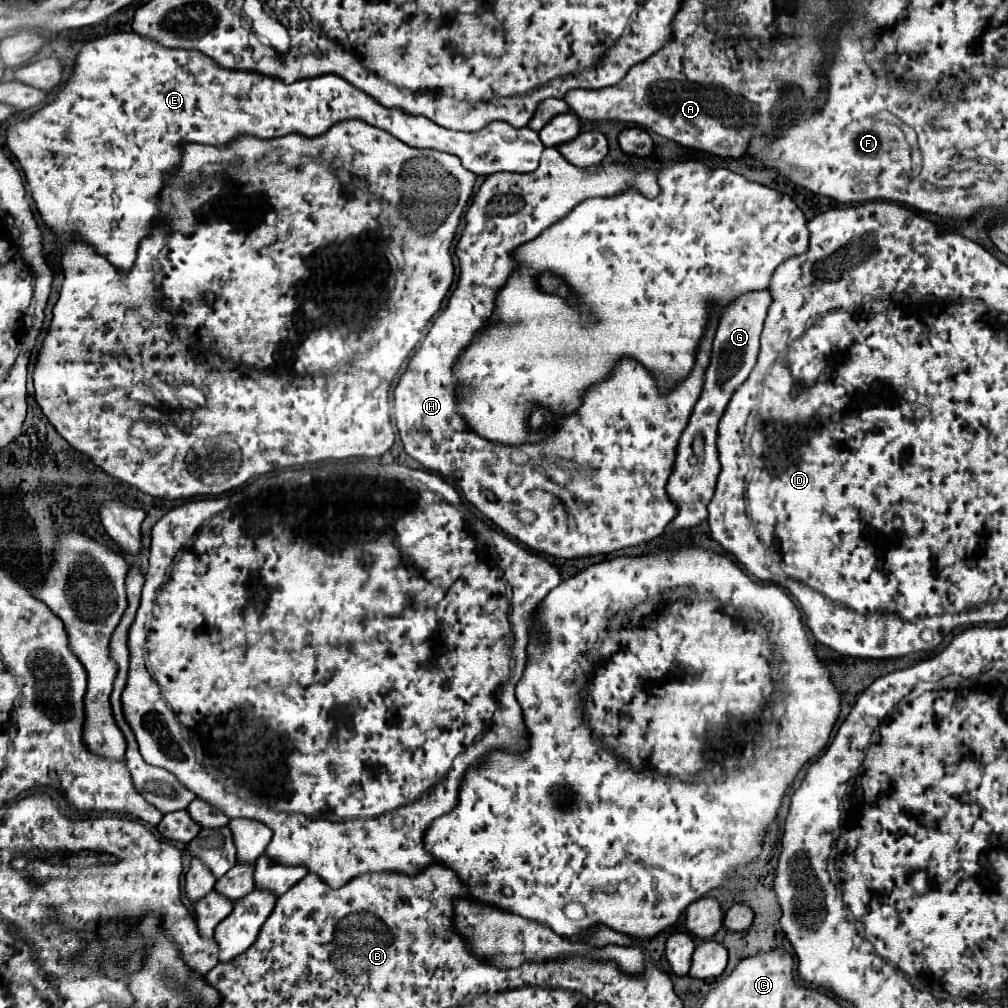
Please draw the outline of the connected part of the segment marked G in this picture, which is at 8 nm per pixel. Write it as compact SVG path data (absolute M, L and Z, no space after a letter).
M768 288L746 292L742 294L742 298L734 298L734 302L730 302L730 306L726 306L726 310L722 312L722 318L720 318L720 324L714 336L714 344L712 344L710 366L706 368L704 390L678 442L674 472L668 478L668 486L666 486L670 500L678 506L678 516L670 522L670 528L692 528L692 526L698 526L708 516L706 506L712 500L716 478L720 472L718 450L716 450L718 448L716 446L718 422L732 394L738 390L738 386L746 382L752 368L756 366L756 358L760 350L760 334L762 334L762 326L764 326L770 302L772 298L770 298Z

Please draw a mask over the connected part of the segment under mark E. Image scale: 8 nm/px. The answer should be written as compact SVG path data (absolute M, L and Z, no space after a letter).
M120 32L120 34L110 34L110 36L102 36L98 40L88 42L86 46L82 46L78 58L76 58L76 66L74 66L74 74L70 76L70 80L64 84L64 88L60 90L60 94L56 96L56 100L52 104L46 104L44 108L40 108L36 114L32 114L28 120L22 122L14 122L8 126L8 148L14 154L19 166L26 174L28 186L32 190L32 198L36 202L36 208L42 216L42 220L50 226L50 230L56 234L58 240L64 242L64 238L68 240L72 234L82 236L88 244L92 244L96 248L96 252L100 256L106 256L110 260L110 264L114 264L118 268L120 274L126 274L134 260L136 260L136 250L138 250L138 242L142 238L148 236L150 228L152 228L152 220L158 214L156 202L158 202L158 192L162 188L162 178L166 172L174 170L178 160L180 160L180 150L178 146L186 144L186 142L198 142L198 144L214 144L214 146L224 146L230 140L234 140L238 134L252 134L256 138L276 138L276 136L284 136L290 132L302 134L302 136L320 136L322 132L326 132L332 124L340 122L340 120L350 120L350 118L360 118L376 128L382 128L386 132L390 132L392 136L396 136L398 140L402 140L404 144L410 144L414 148L434 148L434 150L442 150L442 152L450 152L454 156L458 156L462 160L462 166L468 168L470 172L474 172L476 176L488 176L494 172L532 172L534 168L538 168L538 160L540 154L544 150L538 132L530 130L530 128L514 128L506 122L492 122L490 126L478 130L478 132L454 132L454 130L446 130L438 124L432 124L428 118L424 116L408 116L398 108L384 108L378 106L378 102L374 102L374 98L370 98L368 94L362 94L362 90L358 90L356 86L350 86L344 78L336 76L336 74L324 74L318 78L310 78L310 80L298 80L294 84L284 84L280 80L274 78L266 78L260 74L252 74L252 72L234 72L234 70L224 70L220 66L214 66L214 62L194 50L170 50L164 48L160 44L154 44L150 38L142 38L134 32Z

